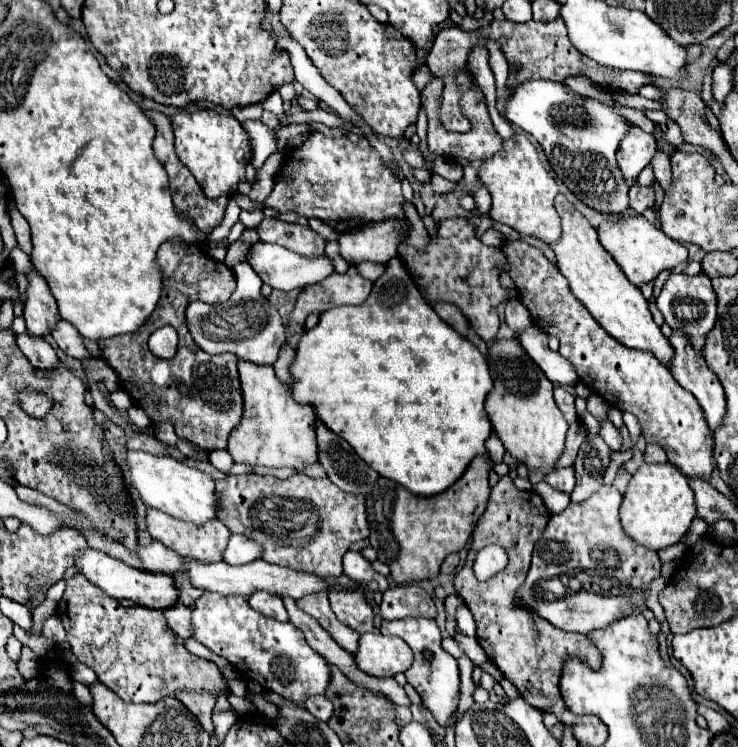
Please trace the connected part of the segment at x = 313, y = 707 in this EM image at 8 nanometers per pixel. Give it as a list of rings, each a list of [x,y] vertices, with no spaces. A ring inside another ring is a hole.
[[[311,696],[311,698],[307,698],[305,708],[307,708],[315,718],[319,718],[319,720],[323,720],[323,722],[327,722],[327,720],[333,716],[333,704],[331,704],[327,698],[323,698],[323,696]]]

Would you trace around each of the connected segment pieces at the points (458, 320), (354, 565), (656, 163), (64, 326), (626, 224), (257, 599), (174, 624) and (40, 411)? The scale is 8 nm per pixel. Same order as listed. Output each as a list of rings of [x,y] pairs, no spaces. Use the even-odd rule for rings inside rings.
[[[435,302],[433,310],[439,314],[441,320],[445,320],[449,326],[453,326],[457,332],[461,332],[461,336],[467,338],[467,320],[455,306],[443,304],[443,302]]]
[[[347,552],[343,556],[343,572],[355,580],[357,584],[361,584],[363,588],[365,586],[371,586],[375,592],[385,592],[389,588],[387,584],[387,578],[381,576],[379,572],[373,570],[371,562],[367,558],[363,558],[361,552]]]
[[[657,150],[657,154],[651,160],[651,168],[653,168],[655,180],[663,186],[663,190],[667,190],[671,184],[671,156],[665,154],[663,150]]]
[[[59,320],[57,328],[51,332],[51,336],[55,338],[57,346],[65,354],[69,354],[69,356],[73,356],[77,360],[87,360],[89,358],[89,352],[85,350],[85,346],[81,342],[81,336],[79,336],[79,332],[75,330],[73,324],[69,324],[65,320]]]
[[[641,214],[639,216],[621,216],[615,222],[601,222],[597,228],[599,242],[603,248],[615,258],[619,268],[625,272],[631,284],[641,286],[645,282],[651,282],[657,278],[661,270],[673,270],[681,268],[687,262],[687,248],[669,236],[663,234],[663,230],[655,228],[651,222],[647,222]]]
[[[257,592],[257,594],[251,594],[249,596],[249,604],[253,610],[273,618],[273,620],[279,620],[279,622],[287,622],[287,610],[283,606],[283,600],[279,596],[273,596],[269,592]]]
[[[175,604],[173,608],[163,610],[163,614],[175,634],[179,634],[181,638],[193,638],[193,634],[189,634],[189,626],[193,624],[191,624],[191,610],[187,606]]]
[[[25,390],[19,396],[19,400],[21,400],[21,406],[25,408],[25,412],[31,414],[31,416],[35,416],[35,418],[43,418],[49,412],[49,406],[51,406],[49,398],[43,396],[41,392],[29,392],[29,390]]]

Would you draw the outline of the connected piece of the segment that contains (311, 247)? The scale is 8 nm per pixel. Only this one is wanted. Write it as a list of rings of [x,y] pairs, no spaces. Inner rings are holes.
[[[263,218],[257,226],[257,234],[261,242],[281,244],[309,258],[321,256],[321,252],[325,250],[325,240],[315,230],[301,224],[289,224],[277,218]]]

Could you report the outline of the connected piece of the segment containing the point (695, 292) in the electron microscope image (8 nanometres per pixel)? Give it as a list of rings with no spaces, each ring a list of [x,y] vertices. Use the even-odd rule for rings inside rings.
[[[699,272],[697,276],[671,274],[669,280],[663,284],[661,294],[657,296],[657,308],[663,312],[665,322],[675,330],[683,330],[689,336],[693,348],[701,352],[705,344],[705,334],[715,324],[715,310],[717,310],[717,296],[713,292],[711,278],[705,272]]]

